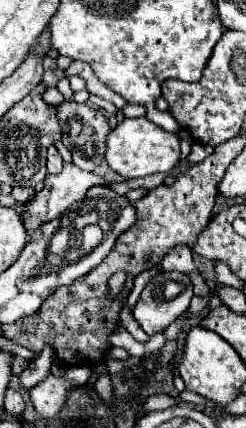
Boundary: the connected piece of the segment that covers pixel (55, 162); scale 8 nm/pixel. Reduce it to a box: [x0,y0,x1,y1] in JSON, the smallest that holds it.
[47,146,63,174]

